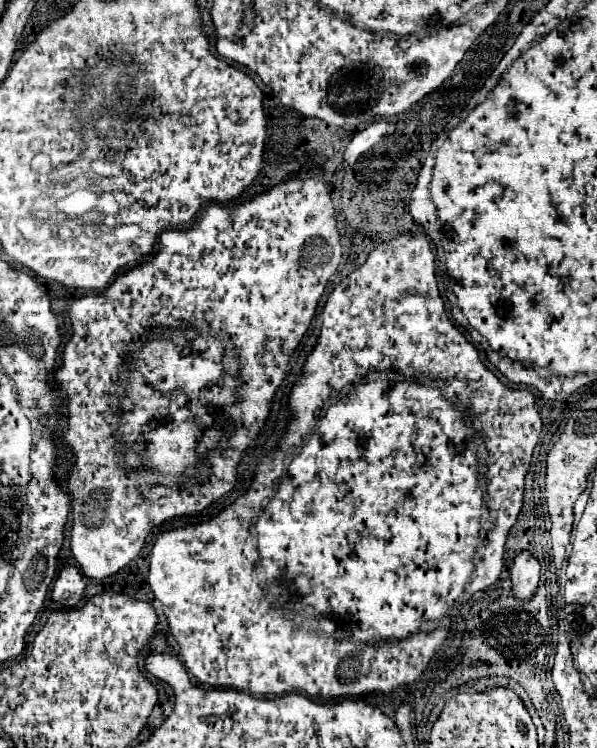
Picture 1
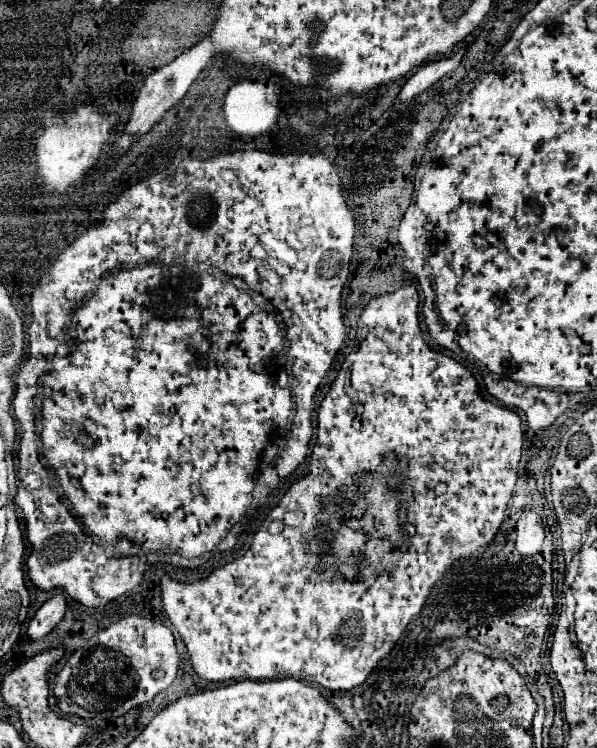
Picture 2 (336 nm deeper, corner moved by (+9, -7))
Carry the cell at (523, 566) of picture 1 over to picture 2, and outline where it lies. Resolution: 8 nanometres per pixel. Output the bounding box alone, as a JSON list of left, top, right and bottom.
[515,512,543,556]

